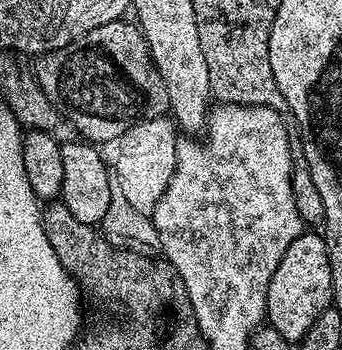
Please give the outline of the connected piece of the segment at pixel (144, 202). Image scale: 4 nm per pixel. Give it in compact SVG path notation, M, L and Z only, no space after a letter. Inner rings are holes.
M169 116L150 118L134 123L116 140L116 159L112 161L117 190L138 212L153 212L175 169L175 145L178 140L177 124Z

